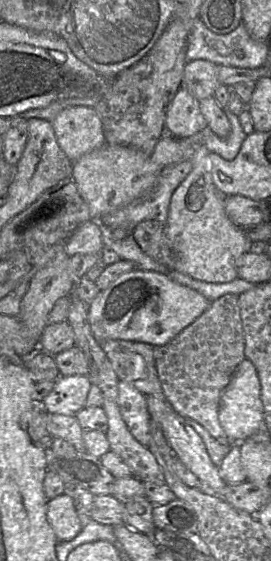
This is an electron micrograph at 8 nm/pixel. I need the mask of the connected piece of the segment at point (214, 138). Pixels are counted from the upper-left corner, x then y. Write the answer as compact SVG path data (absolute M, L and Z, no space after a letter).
M224 109L224 112L231 125L229 136L222 139L212 132L208 137L202 139L198 145L203 145L210 152L218 154L227 161L231 161L238 154L247 135L241 126L239 116L228 109Z

